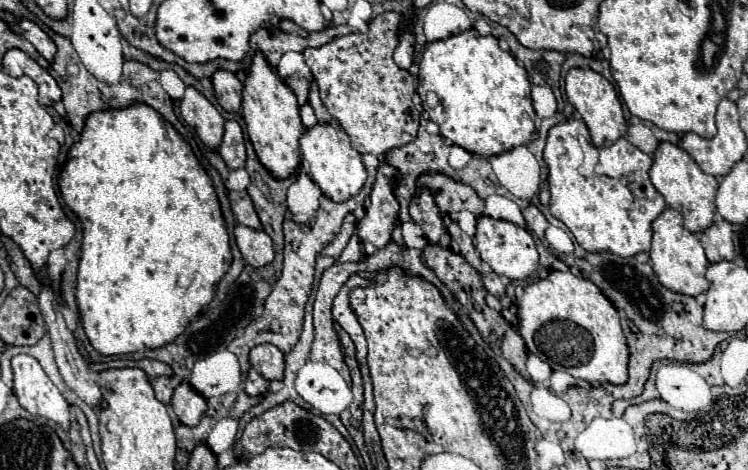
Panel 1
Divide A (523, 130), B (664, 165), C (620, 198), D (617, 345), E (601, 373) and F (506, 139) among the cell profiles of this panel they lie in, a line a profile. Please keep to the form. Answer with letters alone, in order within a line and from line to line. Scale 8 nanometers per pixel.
A F
B
C
D E

